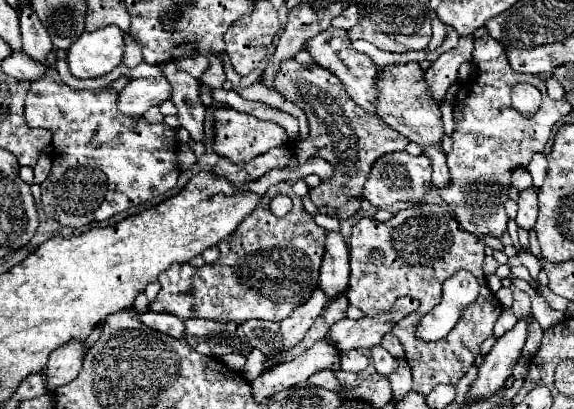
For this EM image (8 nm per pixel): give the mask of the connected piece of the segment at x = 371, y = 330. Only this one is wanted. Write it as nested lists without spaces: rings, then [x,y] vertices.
[[[400,297],[390,307],[390,311],[374,315],[374,317],[362,317],[362,319],[342,319],[332,325],[330,333],[326,335],[340,351],[350,349],[372,349],[374,345],[380,345],[382,337],[392,333],[394,323],[408,317],[412,311],[420,307],[418,299],[412,297]]]

